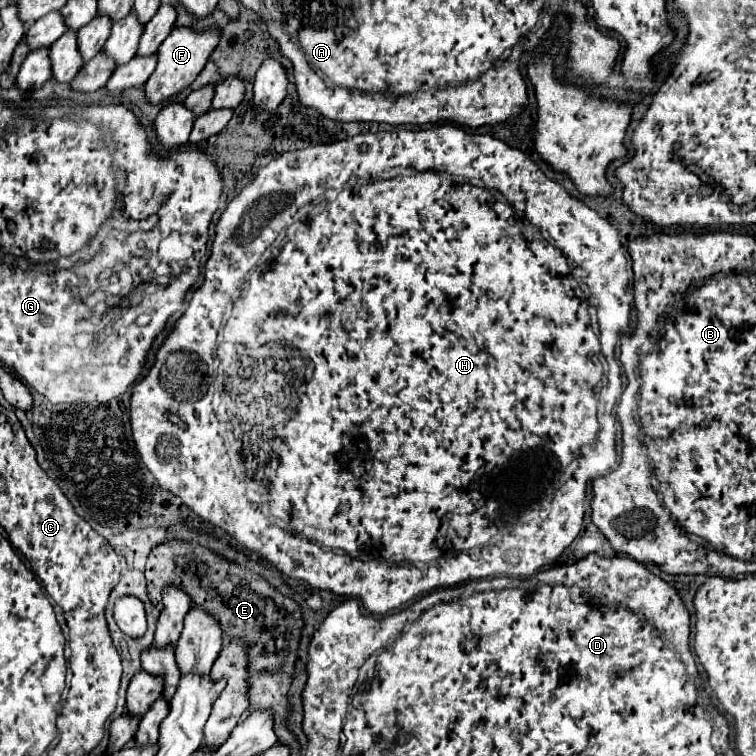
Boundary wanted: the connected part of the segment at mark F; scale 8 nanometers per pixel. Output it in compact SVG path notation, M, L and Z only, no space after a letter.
M187 27L173 29L169 33L169 37L161 43L161 47L157 51L157 69L153 71L153 75L145 83L147 103L149 105L161 105L169 97L187 89L195 81L195 77L199 75L203 65L207 63L207 59L213 53L217 41L219 41L219 29L209 29L205 33L197 33L197 31L187 29Z

